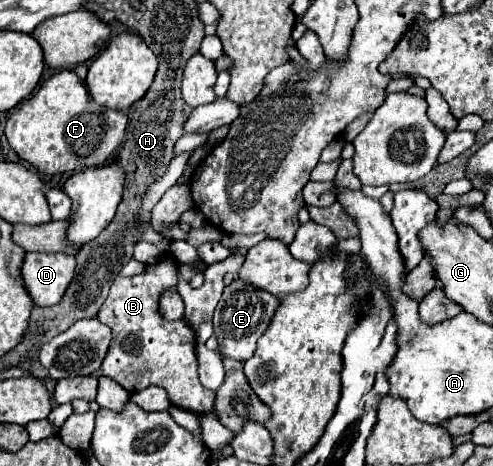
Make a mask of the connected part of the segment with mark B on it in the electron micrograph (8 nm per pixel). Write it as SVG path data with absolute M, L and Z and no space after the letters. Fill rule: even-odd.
M171 256L139 276L115 278L111 292L101 306L97 318L113 330L113 344L103 360L99 376L107 376L121 384L129 392L139 392L149 386L163 386L169 402L195 414L207 414L213 410L215 392L201 386L197 374L195 330L185 320L169 322L159 314L159 294L177 286L177 264Z

